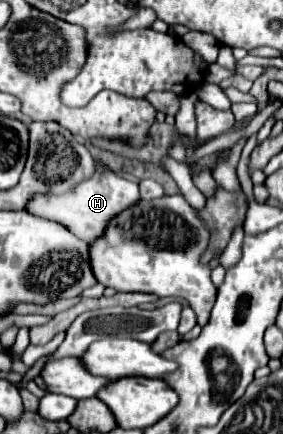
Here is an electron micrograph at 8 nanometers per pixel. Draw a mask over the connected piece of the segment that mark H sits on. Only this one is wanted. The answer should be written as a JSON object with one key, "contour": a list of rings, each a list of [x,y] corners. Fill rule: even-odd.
{"contour":[[[104,173],[104,175],[92,175],[88,181],[76,185],[72,191],[64,193],[64,195],[42,195],[42,197],[34,197],[28,205],[28,211],[52,221],[58,221],[62,225],[66,225],[72,233],[76,233],[80,239],[94,243],[98,237],[102,237],[102,233],[106,233],[106,225],[122,211],[126,211],[128,207],[134,207],[140,201],[140,189],[136,181],[124,179],[116,173]]]}

